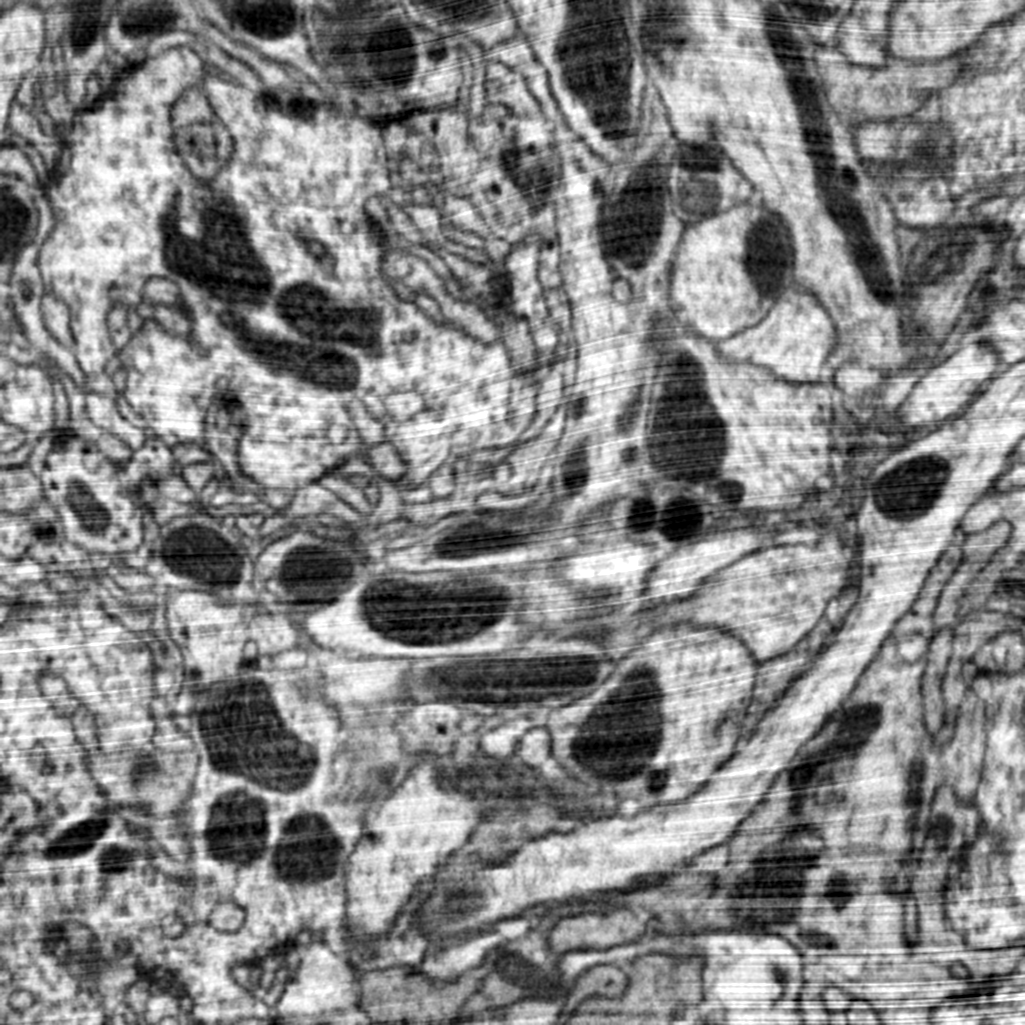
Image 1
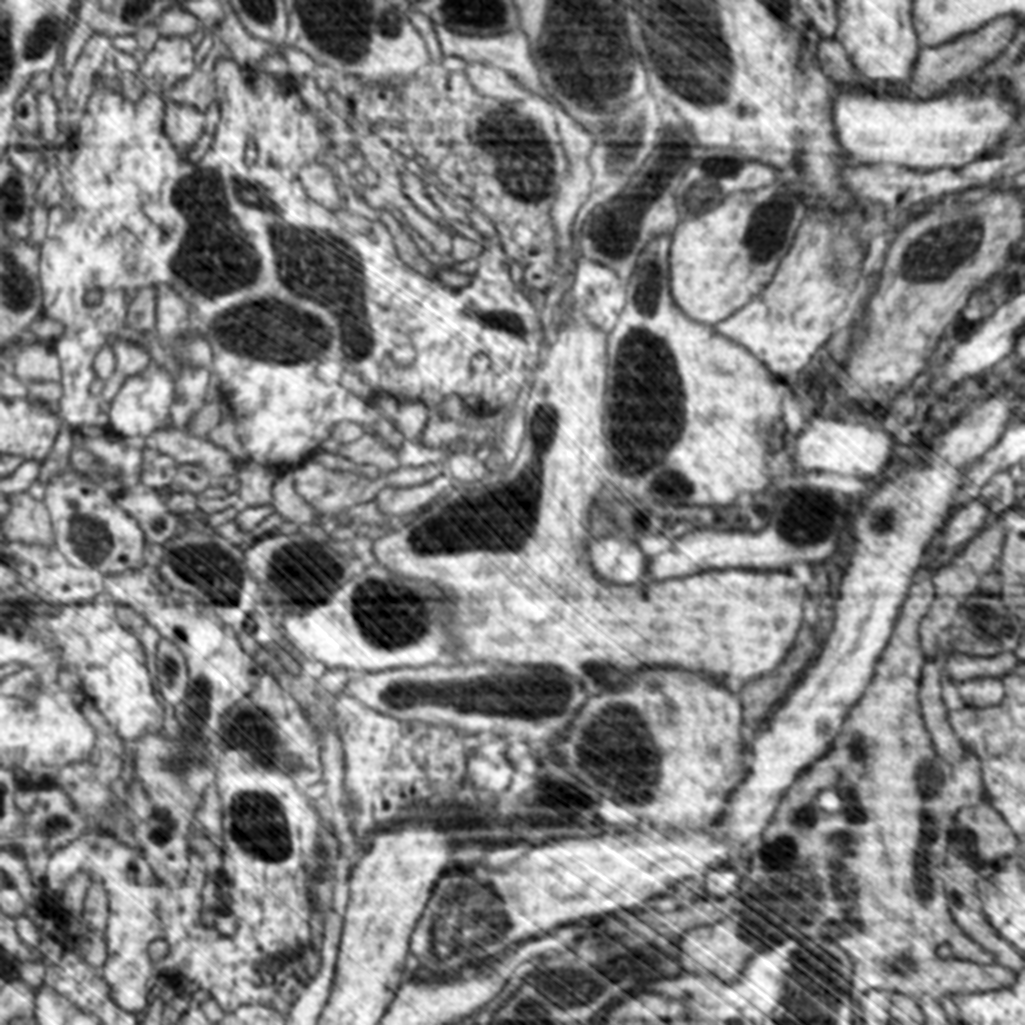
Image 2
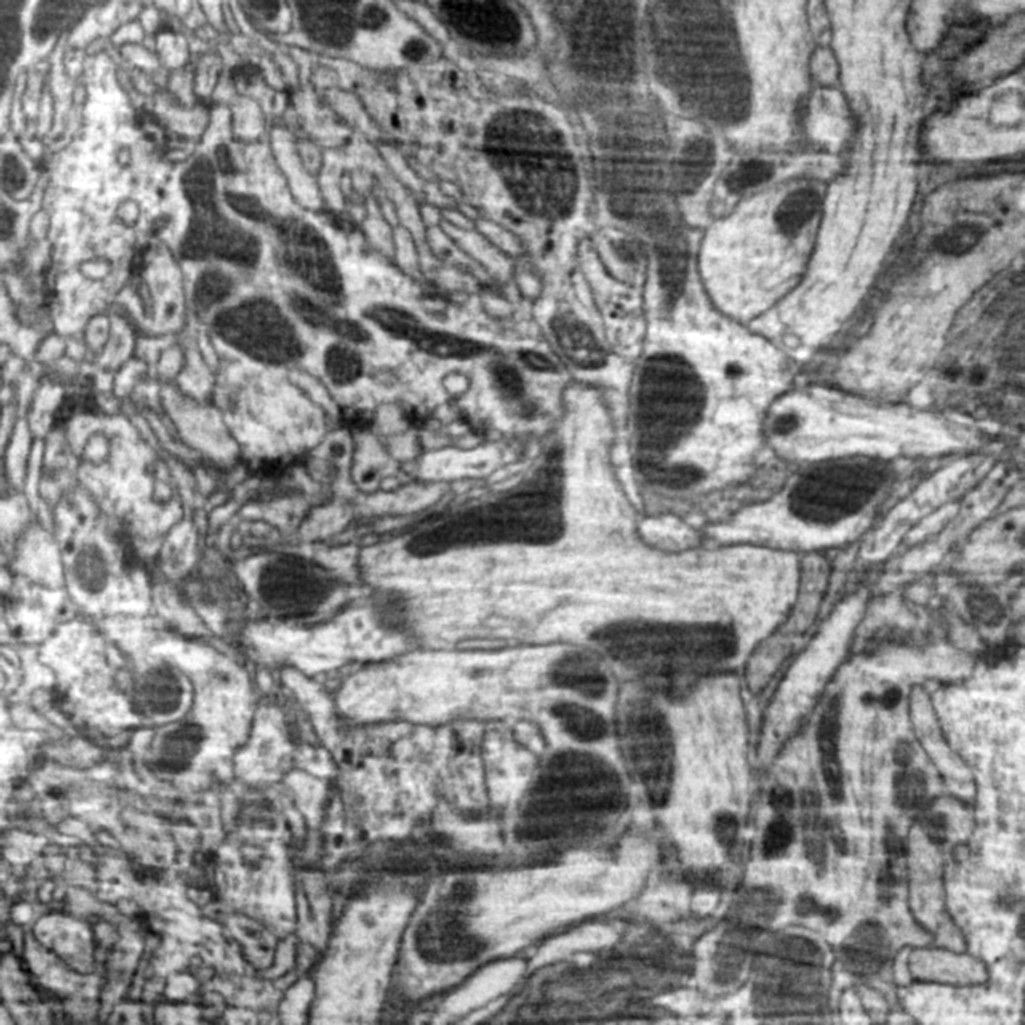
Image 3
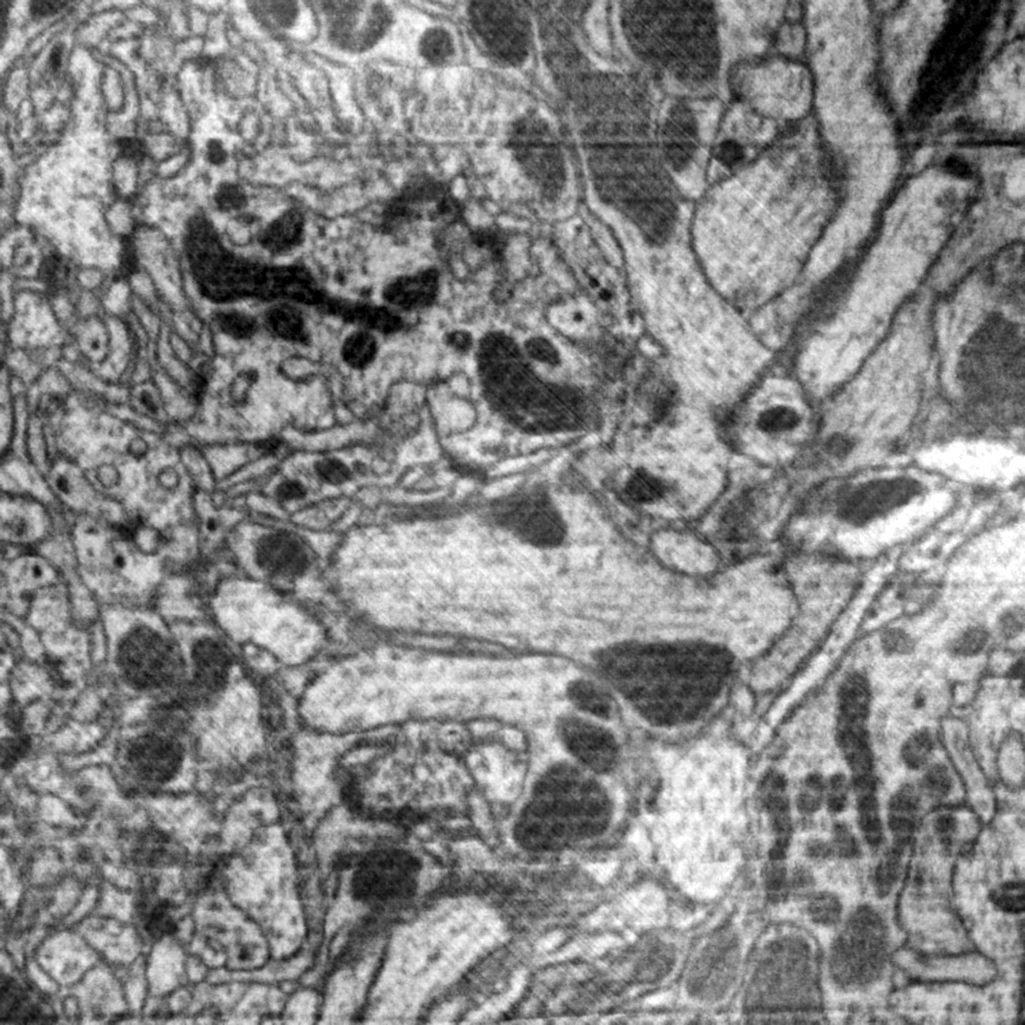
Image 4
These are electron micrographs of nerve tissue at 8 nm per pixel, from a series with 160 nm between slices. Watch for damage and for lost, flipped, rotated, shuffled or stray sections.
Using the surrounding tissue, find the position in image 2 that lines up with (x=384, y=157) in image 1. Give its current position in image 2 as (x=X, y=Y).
(x=345, y=131)

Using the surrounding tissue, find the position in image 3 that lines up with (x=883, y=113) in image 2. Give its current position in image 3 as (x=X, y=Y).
(x=882, y=127)

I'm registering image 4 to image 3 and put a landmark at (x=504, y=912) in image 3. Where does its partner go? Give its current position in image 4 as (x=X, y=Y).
(x=498, y=908)

